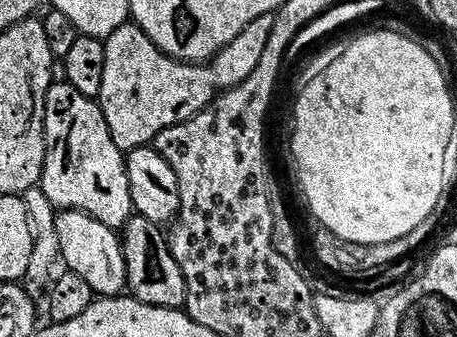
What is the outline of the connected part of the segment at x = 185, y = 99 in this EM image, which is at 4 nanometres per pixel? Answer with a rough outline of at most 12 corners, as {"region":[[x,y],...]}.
{"region":[[255,20],[207,68],[136,24],[104,39],[99,105],[117,147],[156,143],[250,81]]}

